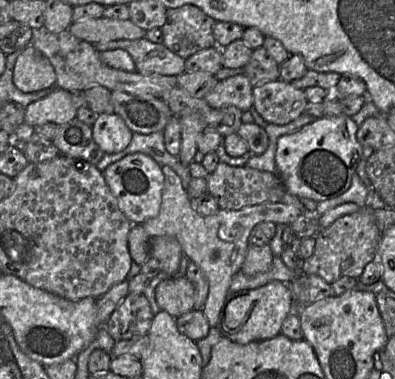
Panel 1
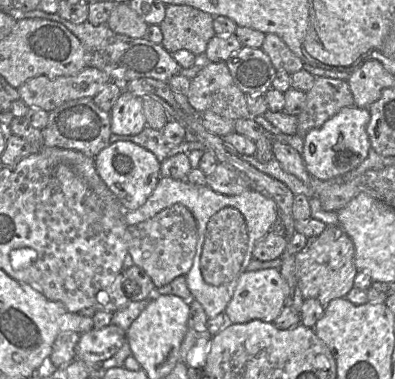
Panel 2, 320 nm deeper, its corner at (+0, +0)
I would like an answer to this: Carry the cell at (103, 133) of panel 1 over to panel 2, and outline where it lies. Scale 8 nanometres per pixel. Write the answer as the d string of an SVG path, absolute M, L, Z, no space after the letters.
M123 91L111 112L111 132L116 135L136 135L146 126L142 98Z

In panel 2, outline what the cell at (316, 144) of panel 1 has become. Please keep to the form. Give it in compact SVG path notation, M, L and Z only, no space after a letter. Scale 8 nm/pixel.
M345 107L319 128L309 131L304 138L303 160L307 171L320 180L341 178L367 157L371 143L367 134L370 112L367 108Z

